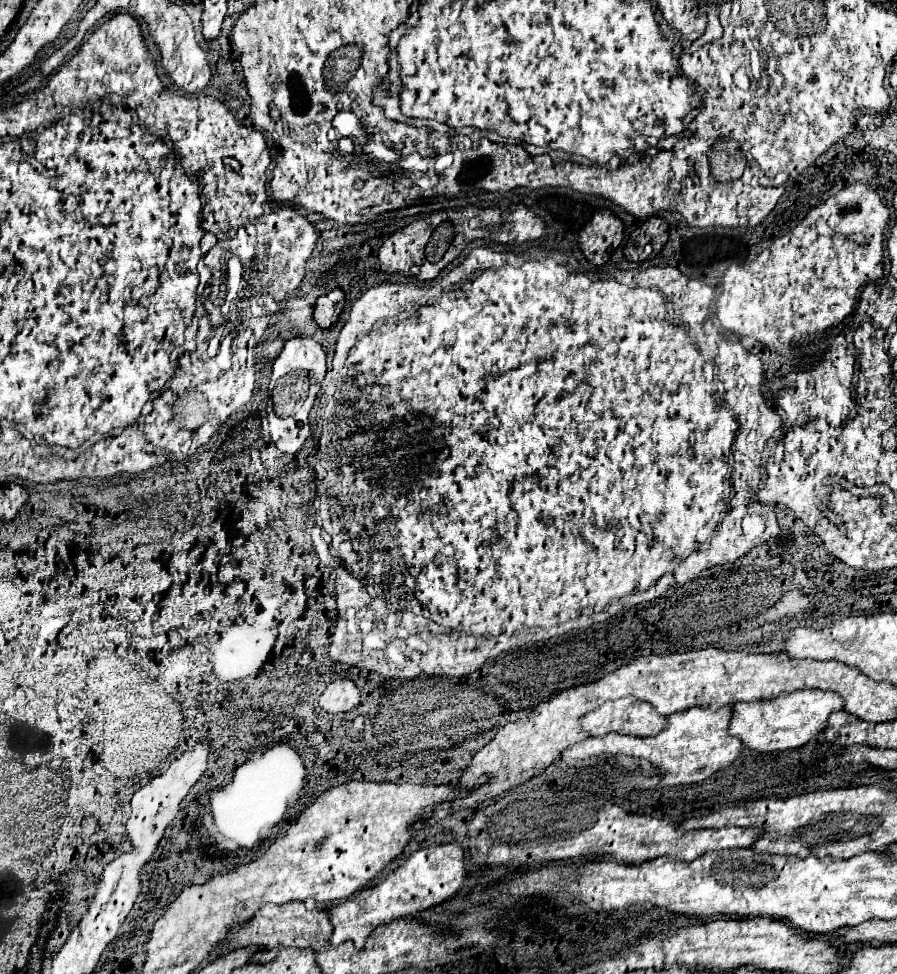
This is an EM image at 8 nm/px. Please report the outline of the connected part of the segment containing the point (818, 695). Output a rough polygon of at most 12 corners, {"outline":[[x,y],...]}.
{"outline":[[837,692],[735,704],[729,732],[757,752],[801,748],[843,710]]}

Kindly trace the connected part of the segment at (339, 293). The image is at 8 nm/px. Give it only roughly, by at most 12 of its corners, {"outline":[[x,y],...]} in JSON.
{"outline":[[341,288],[319,296],[313,312],[323,330],[337,322],[345,304]]}

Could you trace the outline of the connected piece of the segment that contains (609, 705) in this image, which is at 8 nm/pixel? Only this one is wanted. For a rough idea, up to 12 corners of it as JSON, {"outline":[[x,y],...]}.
{"outline":[[635,696],[609,700],[581,718],[591,736],[657,736],[665,728]]}

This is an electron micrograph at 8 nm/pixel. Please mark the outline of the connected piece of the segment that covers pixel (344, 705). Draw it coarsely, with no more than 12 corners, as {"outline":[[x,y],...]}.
{"outline":[[353,680],[331,682],[319,698],[331,714],[359,706]]}

